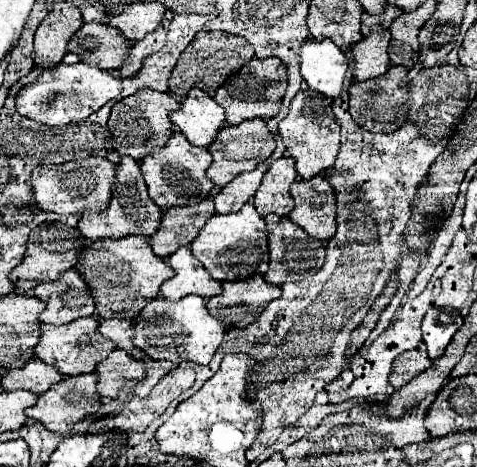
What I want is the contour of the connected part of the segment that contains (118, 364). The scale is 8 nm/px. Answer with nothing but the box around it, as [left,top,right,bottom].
[95,349,145,399]

